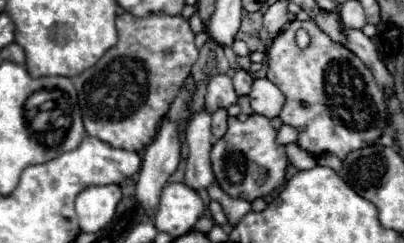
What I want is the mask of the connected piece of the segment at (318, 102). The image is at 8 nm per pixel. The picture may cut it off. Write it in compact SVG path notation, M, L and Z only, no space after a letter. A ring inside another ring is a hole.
M308 18L304 22L294 20L290 22L282 34L272 42L272 46L266 52L266 78L270 82L274 82L282 94L286 96L284 108L280 112L280 120L292 128L298 130L298 146L304 148L306 152L320 156L322 152L330 152L336 154L340 160L346 158L348 152L358 150L362 146L374 144L374 140L380 138L384 126L386 126L386 96L384 90L376 84L370 68L350 50L346 50L346 46L334 42L324 30L318 28L318 24ZM298 28L304 28L310 34L310 44L306 50L298 50L298 44L294 40L294 34Z

